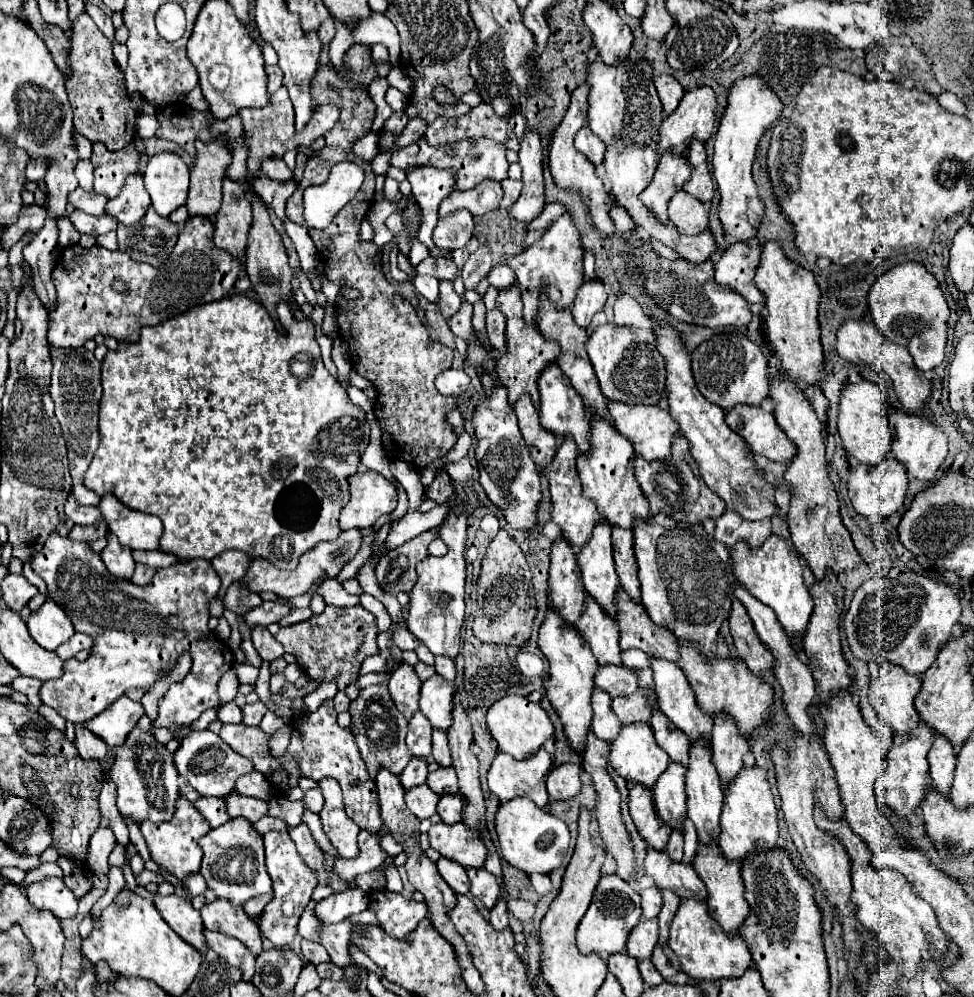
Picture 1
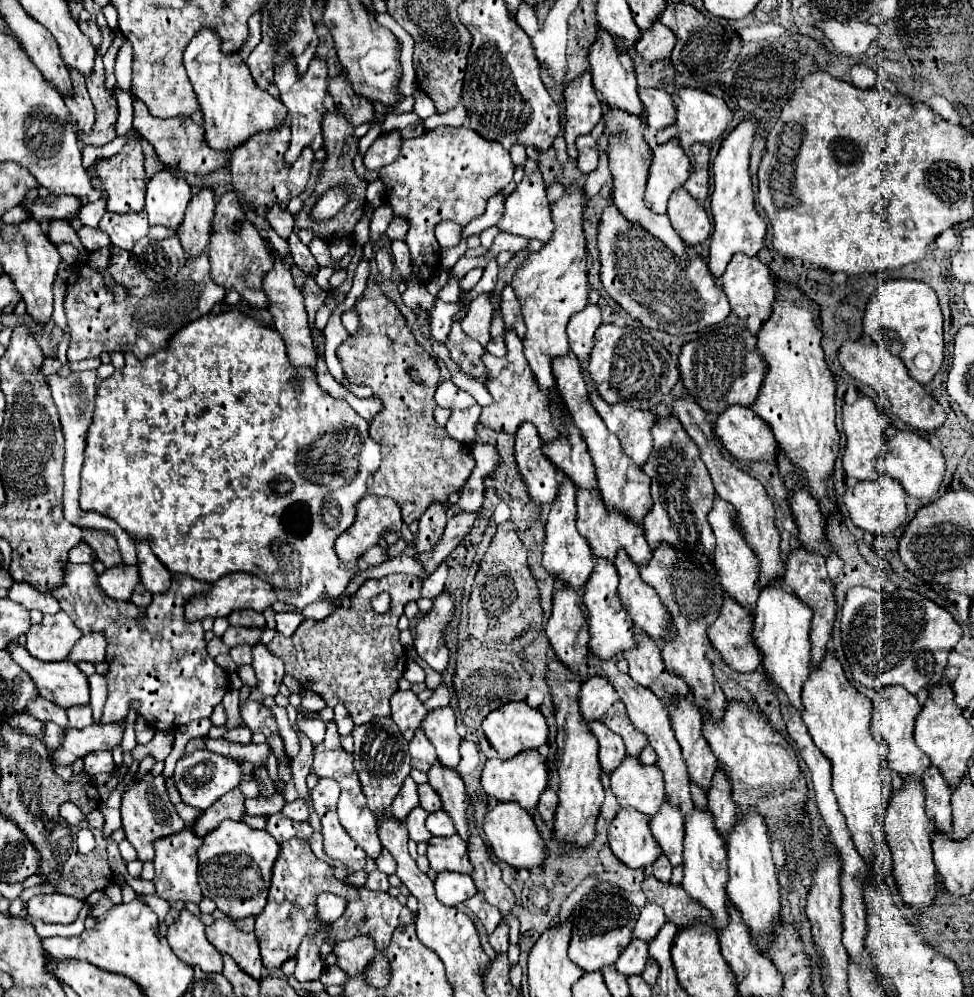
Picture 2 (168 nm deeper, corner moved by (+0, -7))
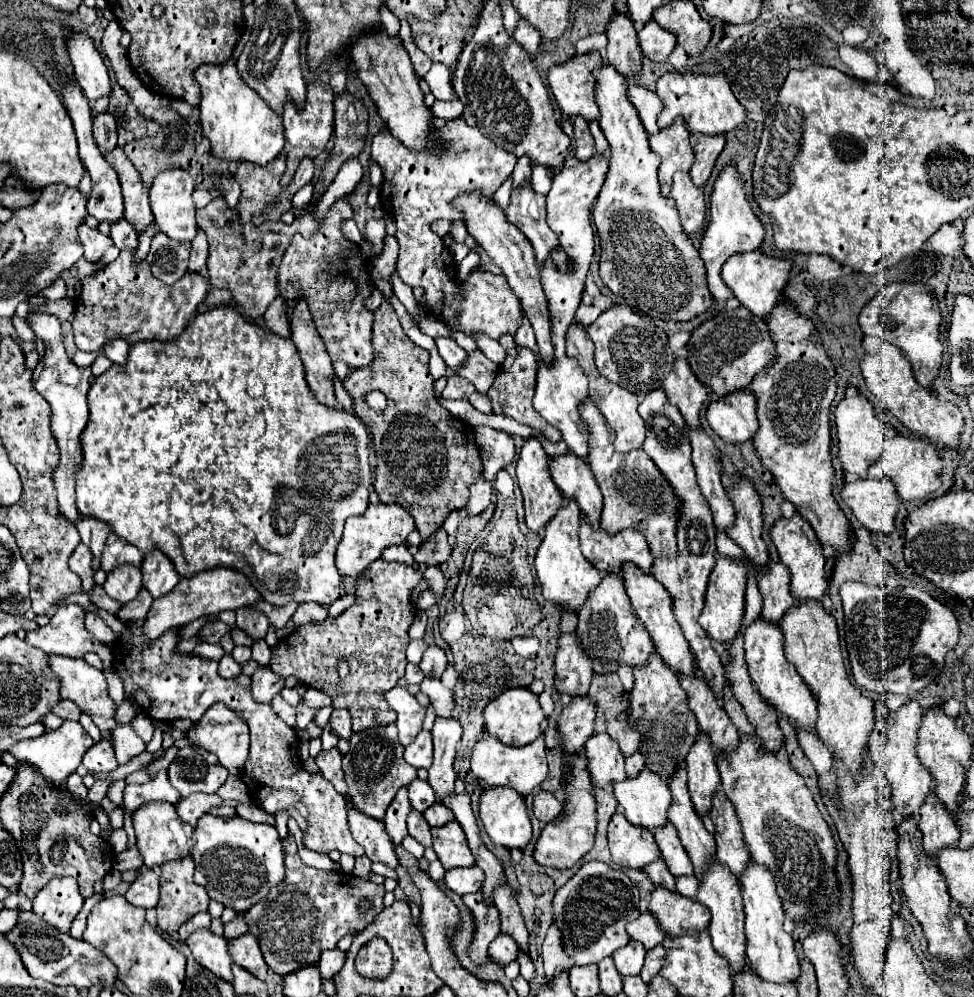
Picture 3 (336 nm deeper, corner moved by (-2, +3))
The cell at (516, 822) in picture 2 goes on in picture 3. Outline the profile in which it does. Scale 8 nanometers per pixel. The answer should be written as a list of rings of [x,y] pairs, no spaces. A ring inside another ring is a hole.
[[[491,786],[483,790],[479,818],[489,838],[499,846],[523,850],[531,840],[531,820],[525,800],[509,786]]]

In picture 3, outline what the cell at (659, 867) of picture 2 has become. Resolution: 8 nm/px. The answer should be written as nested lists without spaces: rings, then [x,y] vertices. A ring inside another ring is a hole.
[[[661,858],[655,860],[655,862],[651,862],[643,870],[649,874],[649,878],[653,880],[653,884],[661,884],[661,886],[667,886],[669,890],[675,890],[675,876],[667,870],[667,864]]]

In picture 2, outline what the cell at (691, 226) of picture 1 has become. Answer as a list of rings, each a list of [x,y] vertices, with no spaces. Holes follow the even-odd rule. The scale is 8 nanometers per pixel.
[[[683,186],[671,194],[667,216],[671,218],[675,232],[687,244],[697,246],[709,238],[711,224],[709,224],[707,212],[703,210],[703,206],[699,206],[695,198],[691,198],[691,194],[687,194]]]

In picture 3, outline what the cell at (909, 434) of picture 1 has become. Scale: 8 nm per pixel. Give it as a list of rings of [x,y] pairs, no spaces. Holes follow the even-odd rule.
[[[895,434],[893,438],[887,438],[883,442],[883,454],[871,466],[869,476],[893,480],[901,500],[927,500],[941,486],[941,470],[943,470],[943,460],[935,444],[931,444],[925,438],[911,438],[911,436]]]

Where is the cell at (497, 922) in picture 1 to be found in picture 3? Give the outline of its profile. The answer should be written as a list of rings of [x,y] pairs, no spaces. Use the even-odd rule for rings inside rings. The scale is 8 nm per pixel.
[[[501,932],[489,946],[489,956],[499,962],[501,966],[507,966],[511,960],[517,958],[517,944],[513,940],[513,936]]]

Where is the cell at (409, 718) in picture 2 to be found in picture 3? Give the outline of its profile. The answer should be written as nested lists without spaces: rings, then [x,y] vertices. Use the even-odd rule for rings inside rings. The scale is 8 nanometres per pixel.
[[[395,686],[389,692],[385,692],[385,700],[389,706],[397,712],[397,728],[399,728],[399,742],[403,746],[411,744],[411,740],[419,734],[425,718],[425,708],[417,702],[413,694],[407,692],[407,688]]]

